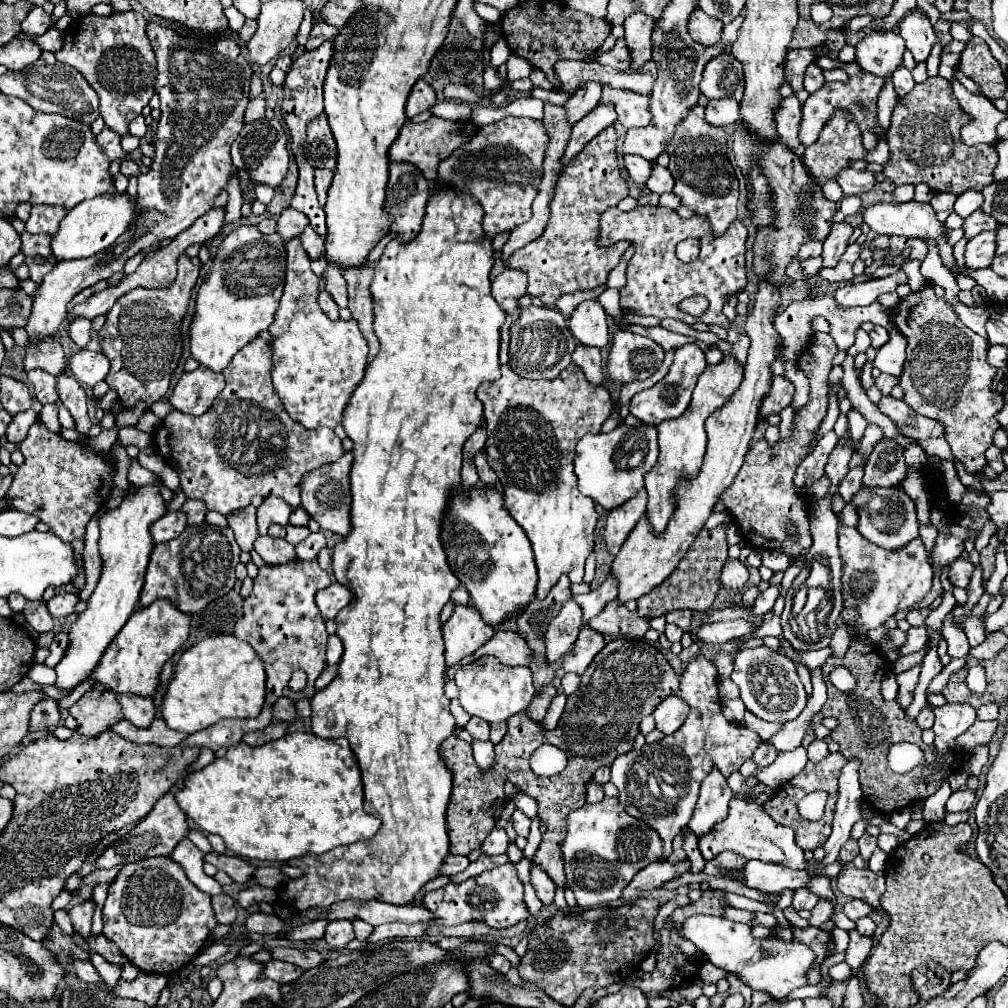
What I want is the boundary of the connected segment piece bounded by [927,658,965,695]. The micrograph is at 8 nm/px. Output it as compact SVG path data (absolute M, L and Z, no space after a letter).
M953 658L953 660L951 660L947 666L943 667L941 672L933 678L928 686L927 695L941 692L947 685L949 676L955 672L955 670L963 668L963 666L965 666L965 660L957 660L957 658Z

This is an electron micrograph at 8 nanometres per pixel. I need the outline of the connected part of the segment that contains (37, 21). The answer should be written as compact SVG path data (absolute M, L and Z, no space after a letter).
M35 6L35 8L27 14L27 18L23 20L23 24L21 24L23 32L29 34L31 38L45 34L45 32L47 32L49 28L53 28L53 26L55 26L55 24L53 24L53 16L47 14L41 6Z

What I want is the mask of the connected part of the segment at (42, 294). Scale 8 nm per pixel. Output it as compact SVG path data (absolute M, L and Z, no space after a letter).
M147 22L147 38L151 40L155 58L157 58L157 80L155 80L155 92L161 100L161 118L157 124L157 136L155 136L155 148L157 154L153 158L153 164L149 166L147 174L139 174L139 198L137 198L137 210L141 210L139 218L125 230L117 242L107 246L107 250L101 250L95 254L95 258L83 258L79 262L59 262L41 282L37 296L33 298L33 312L29 318L29 324L25 326L29 340L43 338L47 334L55 334L63 320L67 318L67 304L75 294L81 290L97 284L99 280L111 278L115 272L121 272L125 262L139 254L139 252L151 252L155 244L163 240L173 240L177 234L187 230L199 216L211 210L213 200L225 190L231 176L239 176L239 168L233 166L229 148L233 140L239 136L243 128L243 116L249 102L249 80L251 80L251 66L241 56L241 48L231 38L215 38L201 32L187 32L183 28L177 28L173 24L165 22Z

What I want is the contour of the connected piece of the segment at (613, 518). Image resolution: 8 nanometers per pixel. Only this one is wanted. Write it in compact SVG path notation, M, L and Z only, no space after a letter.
M643 488L631 500L623 502L619 508L613 508L609 512L603 536L605 536L607 548L613 556L619 552L619 548L623 546L629 532L635 528L639 518L645 514L645 506L647 506L647 492Z

